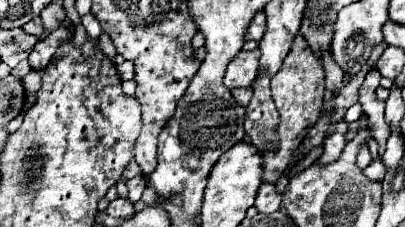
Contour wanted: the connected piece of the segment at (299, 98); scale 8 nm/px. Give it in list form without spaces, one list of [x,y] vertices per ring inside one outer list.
[[[299,36],[295,38],[293,48],[287,54],[279,74],[275,74],[275,78],[271,78],[271,92],[273,92],[273,102],[275,102],[277,112],[279,112],[279,124],[275,128],[275,132],[279,136],[279,144],[275,150],[269,148],[269,150],[261,152],[263,184],[275,184],[277,178],[285,172],[293,152],[303,142],[309,128],[315,126],[315,122],[319,120],[321,106],[323,106],[323,92],[325,92],[323,66],[319,62],[319,58],[315,58],[311,54],[311,50],[307,50],[307,42],[303,42]]]

